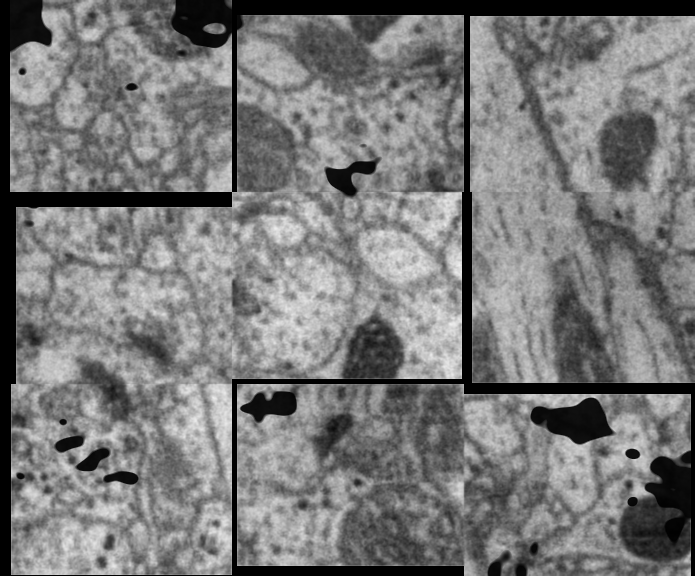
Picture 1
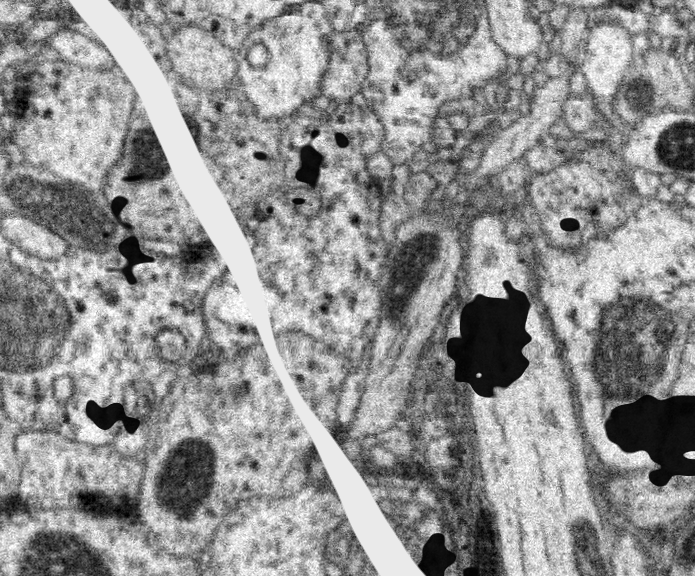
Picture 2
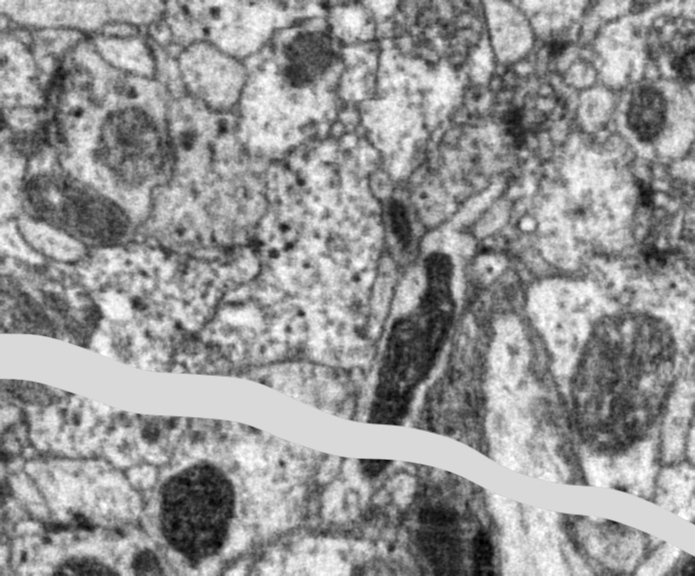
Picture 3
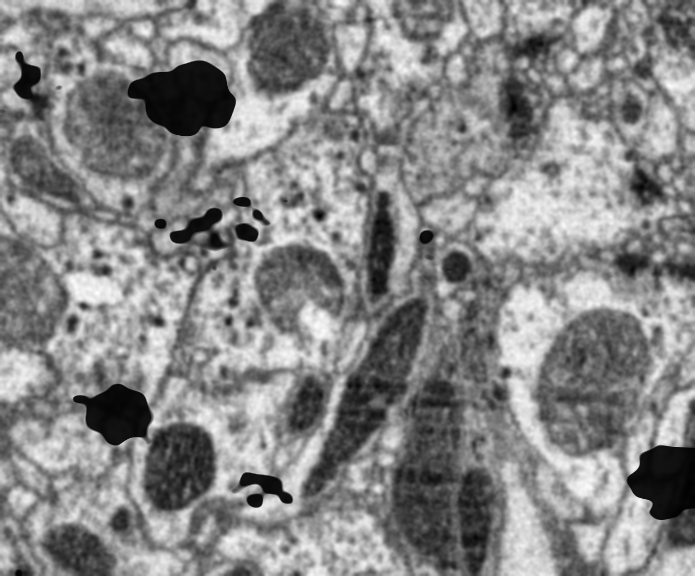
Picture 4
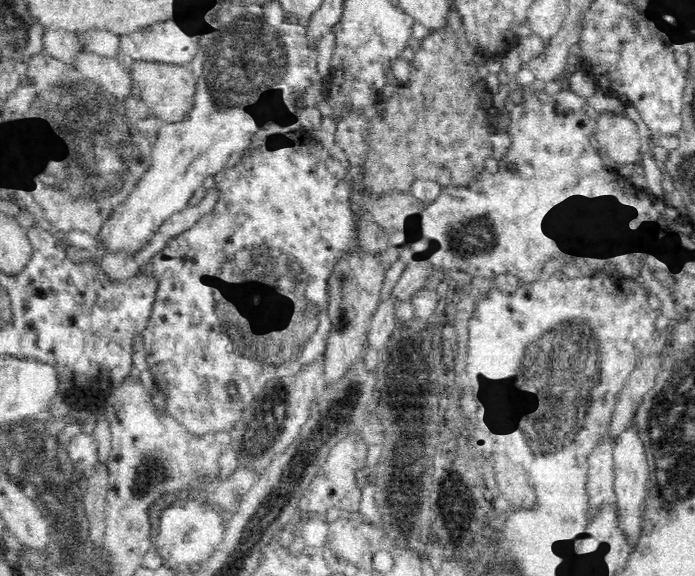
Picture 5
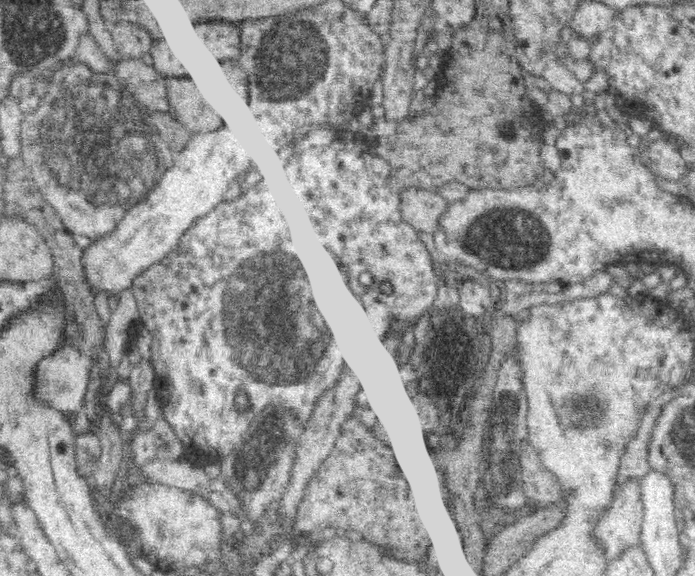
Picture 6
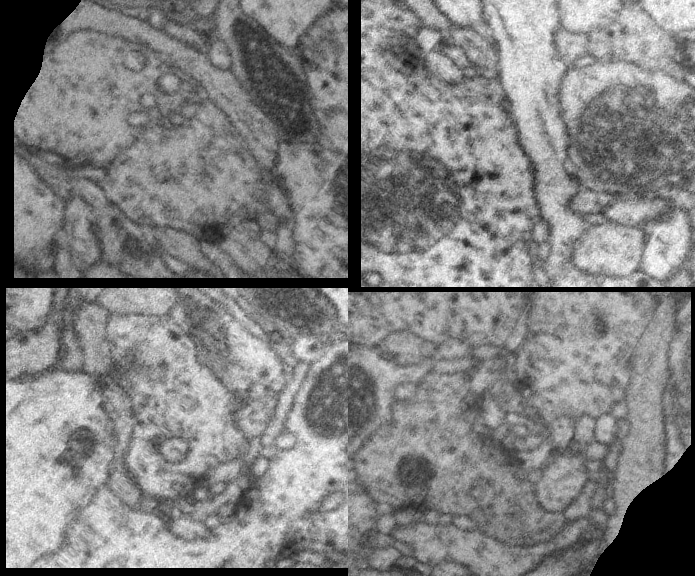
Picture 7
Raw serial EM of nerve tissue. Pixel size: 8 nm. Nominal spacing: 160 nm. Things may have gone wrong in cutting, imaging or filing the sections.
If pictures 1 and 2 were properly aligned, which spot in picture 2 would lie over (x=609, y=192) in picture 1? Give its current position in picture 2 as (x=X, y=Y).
(x=613, y=393)

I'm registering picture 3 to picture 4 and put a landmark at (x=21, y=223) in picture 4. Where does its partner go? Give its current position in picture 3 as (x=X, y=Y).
(x=39, y=247)

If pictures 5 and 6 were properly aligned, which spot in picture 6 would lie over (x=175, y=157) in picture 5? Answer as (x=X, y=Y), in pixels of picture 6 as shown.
(x=199, y=160)

